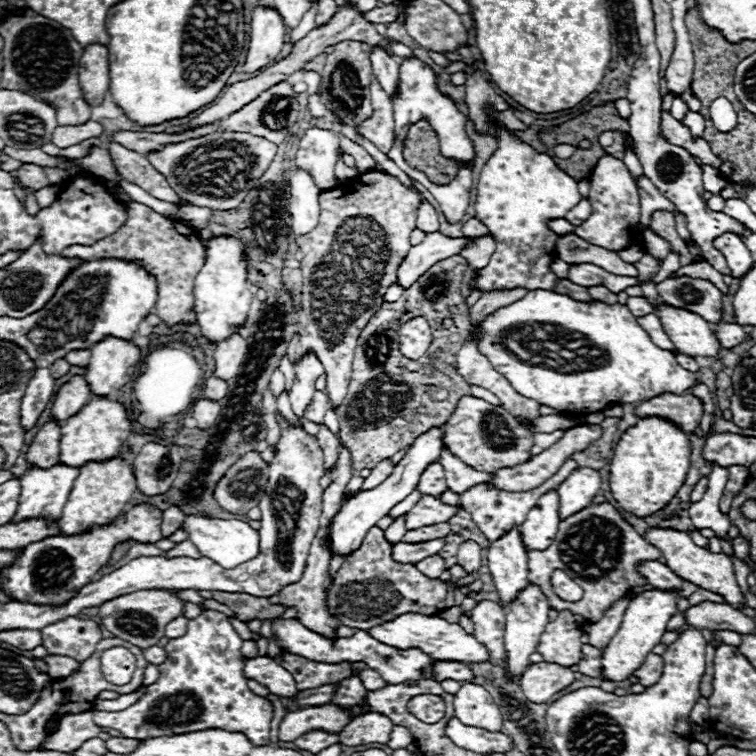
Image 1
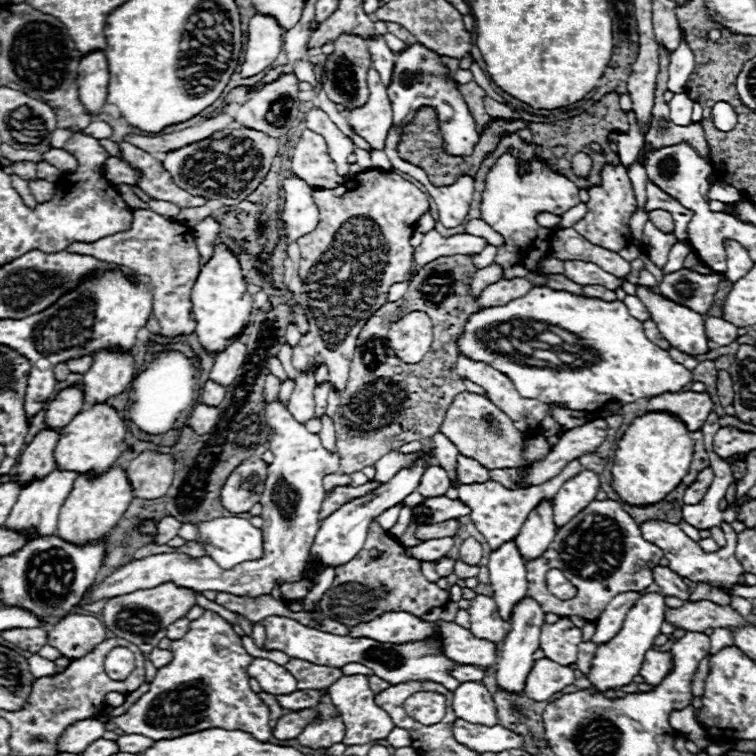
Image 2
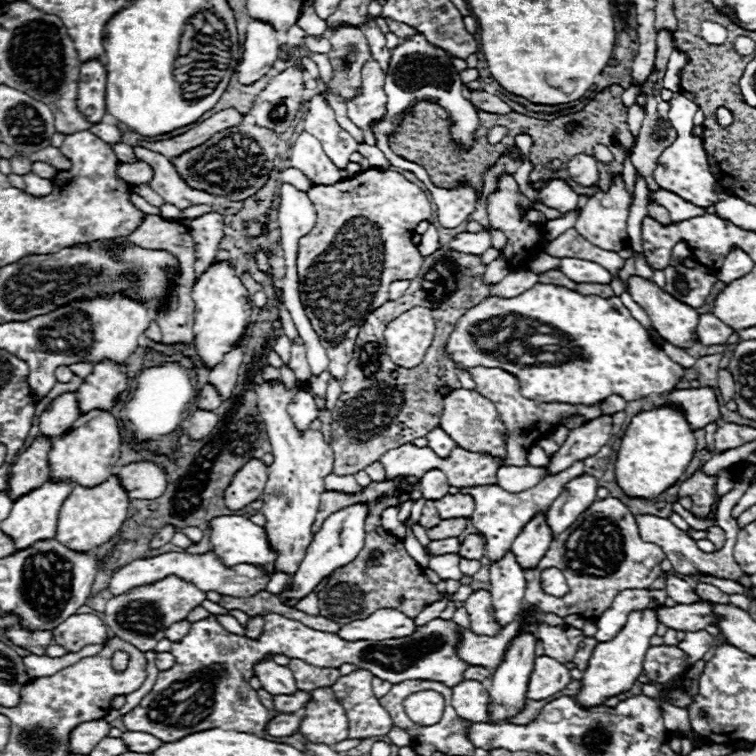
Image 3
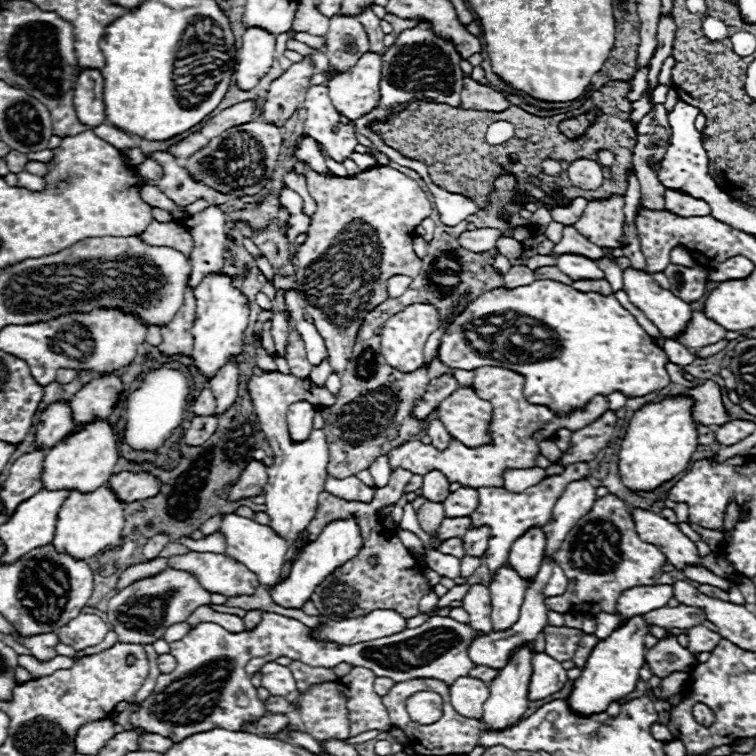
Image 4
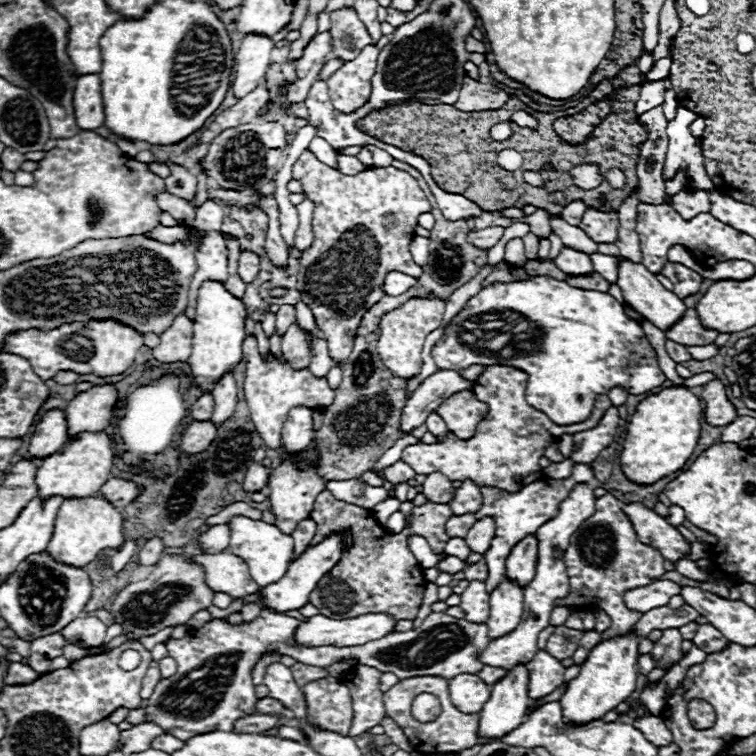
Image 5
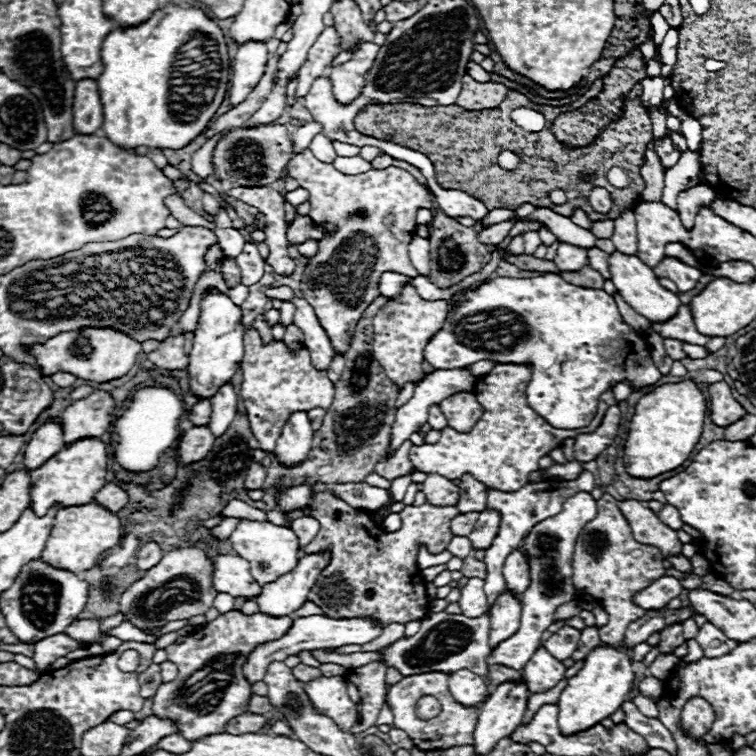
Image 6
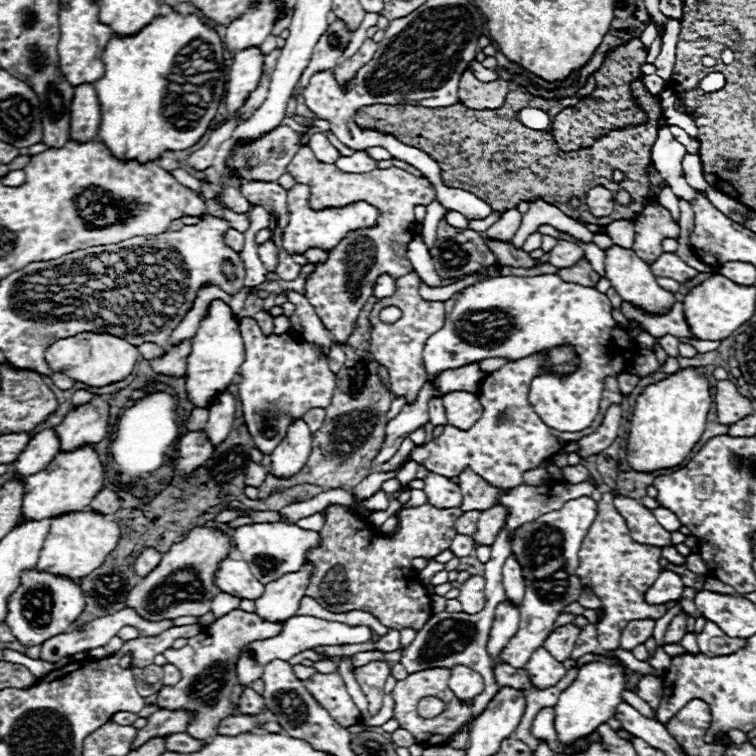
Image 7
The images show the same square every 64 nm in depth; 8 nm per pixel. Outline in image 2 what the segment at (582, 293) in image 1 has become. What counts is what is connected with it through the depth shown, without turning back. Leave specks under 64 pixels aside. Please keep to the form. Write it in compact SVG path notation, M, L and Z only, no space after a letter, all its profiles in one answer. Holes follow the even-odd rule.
M552 274L548 278L548 286L554 288L554 290L568 290L568 292L572 292L576 296L582 294L582 286L576 284L576 282L572 282L572 280L568 280L564 274Z

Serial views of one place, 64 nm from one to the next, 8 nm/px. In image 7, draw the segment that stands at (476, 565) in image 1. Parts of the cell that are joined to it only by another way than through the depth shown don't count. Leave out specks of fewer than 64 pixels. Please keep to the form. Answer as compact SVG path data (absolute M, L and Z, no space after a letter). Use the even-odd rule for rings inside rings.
M492 506L492 508L488 508L488 512L482 512L482 516L478 518L478 524L476 524L476 532L472 534L474 542L478 546L490 546L494 542L496 534L504 528L506 516L508 516L508 512L500 506Z

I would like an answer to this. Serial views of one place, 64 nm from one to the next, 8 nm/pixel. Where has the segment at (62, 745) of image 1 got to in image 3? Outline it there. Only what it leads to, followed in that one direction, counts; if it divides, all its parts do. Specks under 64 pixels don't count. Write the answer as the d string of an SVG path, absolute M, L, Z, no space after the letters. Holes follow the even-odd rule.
M106 720L82 722L70 732L70 752L72 754L88 754L102 738L110 732L110 724Z

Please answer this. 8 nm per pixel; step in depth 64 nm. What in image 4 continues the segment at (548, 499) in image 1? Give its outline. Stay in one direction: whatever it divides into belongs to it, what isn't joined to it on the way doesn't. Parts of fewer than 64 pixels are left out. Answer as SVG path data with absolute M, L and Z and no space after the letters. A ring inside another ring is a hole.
M530 528L528 532L524 532L524 536L520 536L512 544L508 564L512 564L520 572L520 576L528 580L536 576L544 558L544 548L546 548L546 534L542 532L542 528Z

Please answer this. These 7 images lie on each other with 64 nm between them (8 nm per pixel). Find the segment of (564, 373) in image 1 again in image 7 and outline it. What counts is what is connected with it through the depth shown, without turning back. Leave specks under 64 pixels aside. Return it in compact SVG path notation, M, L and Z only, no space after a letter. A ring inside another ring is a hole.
M544 274L544 276L532 276L532 278L492 276L488 280L482 280L474 286L464 288L444 304L446 304L444 328L426 340L424 352L422 352L428 378L448 368L460 368L464 364L480 362L484 358L520 360L532 354L552 350L556 346L574 348L578 356L578 368L572 374L558 376L552 372L544 372L532 380L532 386L528 392L528 402L532 404L536 414L550 428L556 428L560 432L578 432L588 428L598 414L598 404L602 398L606 376L620 376L622 372L628 372L630 362L640 352L638 342L628 334L626 328L622 328L612 318L612 304L606 294L598 292L596 288L588 290L588 286L564 282L558 274Z

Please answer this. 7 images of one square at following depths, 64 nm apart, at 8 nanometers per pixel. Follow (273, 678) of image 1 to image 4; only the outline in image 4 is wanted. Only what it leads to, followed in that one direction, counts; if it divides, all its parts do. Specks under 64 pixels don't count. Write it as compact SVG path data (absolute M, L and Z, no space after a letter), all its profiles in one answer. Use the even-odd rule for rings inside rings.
M266 662L260 668L260 674L262 674L262 686L272 696L284 696L286 700L292 700L292 702L296 702L300 698L296 680L288 666L280 666L276 662Z

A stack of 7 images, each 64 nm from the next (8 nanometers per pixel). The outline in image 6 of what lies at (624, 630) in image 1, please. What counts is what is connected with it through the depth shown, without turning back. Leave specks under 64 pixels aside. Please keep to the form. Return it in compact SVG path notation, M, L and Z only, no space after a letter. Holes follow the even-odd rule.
M602 644L590 652L590 656L584 660L582 670L568 680L568 686L562 690L558 698L558 724L560 730L566 734L580 732L584 728L590 728L592 724L598 724L606 716L614 714L628 698L628 692L634 688L634 672L632 672L632 658L622 648L612 648L608 644Z

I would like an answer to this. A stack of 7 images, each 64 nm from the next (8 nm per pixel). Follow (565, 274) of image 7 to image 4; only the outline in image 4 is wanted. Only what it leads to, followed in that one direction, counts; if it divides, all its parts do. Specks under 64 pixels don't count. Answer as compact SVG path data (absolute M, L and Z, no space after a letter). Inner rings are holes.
M576 280L572 286L580 292L600 292L604 296L612 294L612 288L606 280Z

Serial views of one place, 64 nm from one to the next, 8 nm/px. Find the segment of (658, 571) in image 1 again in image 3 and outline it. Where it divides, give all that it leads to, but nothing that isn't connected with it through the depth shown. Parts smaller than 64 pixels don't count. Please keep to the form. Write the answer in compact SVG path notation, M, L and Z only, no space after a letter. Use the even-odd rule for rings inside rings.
M666 576L664 582L666 582L666 588L664 588L666 594L670 598L674 598L678 604L692 604L692 602L700 600L696 596L696 592L690 588L690 584L684 582L682 578L678 578L678 576Z

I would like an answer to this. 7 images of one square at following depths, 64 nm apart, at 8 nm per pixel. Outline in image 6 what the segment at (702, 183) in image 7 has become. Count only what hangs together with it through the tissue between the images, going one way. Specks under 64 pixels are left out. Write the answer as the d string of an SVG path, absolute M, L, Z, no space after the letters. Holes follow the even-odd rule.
M686 152L676 166L666 172L666 188L662 194L662 202L670 208L676 208L676 196L682 190L688 190L698 184L698 152Z

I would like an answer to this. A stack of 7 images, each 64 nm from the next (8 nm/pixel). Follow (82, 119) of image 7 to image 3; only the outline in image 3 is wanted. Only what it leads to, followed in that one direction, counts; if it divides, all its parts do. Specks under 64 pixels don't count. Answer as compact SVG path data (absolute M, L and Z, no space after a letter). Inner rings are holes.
M92 58L88 62L80 64L80 88L78 88L78 104L80 112L88 116L88 120L100 122L106 114L106 68L104 62L98 58Z

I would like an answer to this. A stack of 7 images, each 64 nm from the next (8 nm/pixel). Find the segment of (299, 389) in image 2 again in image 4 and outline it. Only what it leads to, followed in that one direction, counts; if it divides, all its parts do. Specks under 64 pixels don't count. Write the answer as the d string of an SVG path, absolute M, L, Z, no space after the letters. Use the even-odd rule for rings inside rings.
M300 400L288 408L288 428L294 440L306 440L312 432L312 420L318 414L318 408L306 400Z

